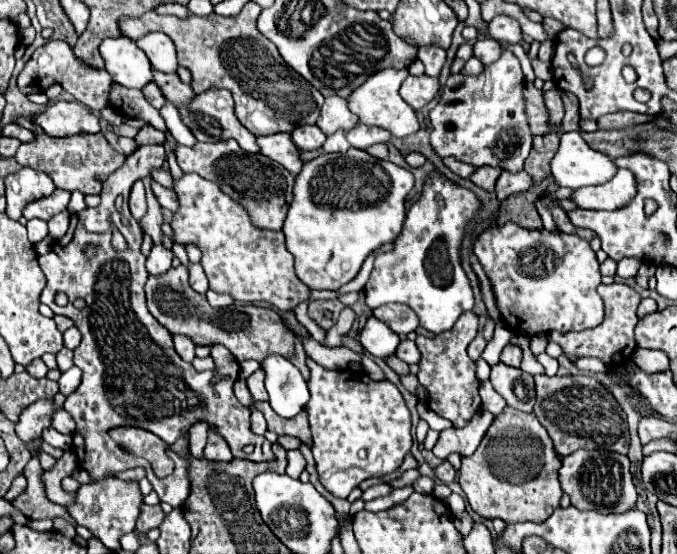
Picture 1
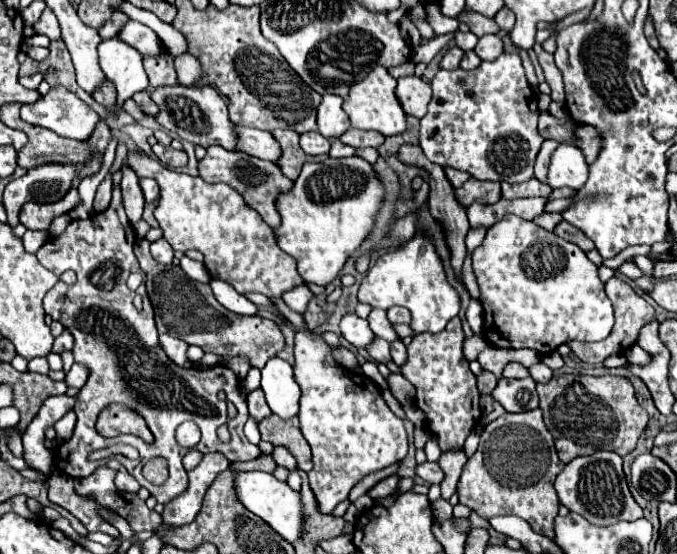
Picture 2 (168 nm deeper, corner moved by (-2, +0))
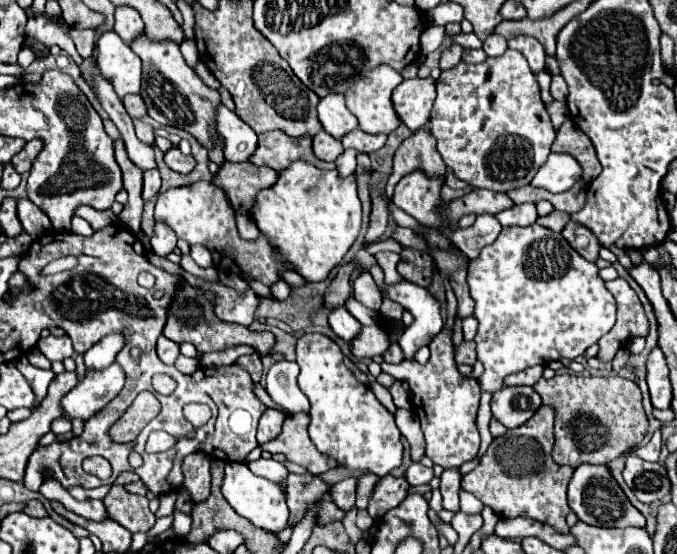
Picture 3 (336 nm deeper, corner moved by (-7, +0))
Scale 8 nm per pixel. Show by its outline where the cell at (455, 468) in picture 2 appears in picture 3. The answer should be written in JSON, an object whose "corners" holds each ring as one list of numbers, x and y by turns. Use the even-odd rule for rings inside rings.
{"corners":[[445,469,441,475,441,495,443,507,449,511,459,511,459,491,461,491,461,473,459,469]]}

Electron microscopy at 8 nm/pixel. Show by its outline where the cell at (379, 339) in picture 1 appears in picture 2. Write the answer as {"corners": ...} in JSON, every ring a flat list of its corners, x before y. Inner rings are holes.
{"corners":[[354,313,342,317,342,321,340,321,340,333,354,347,366,347,368,341,374,339,374,333,370,331,368,321,360,319]]}

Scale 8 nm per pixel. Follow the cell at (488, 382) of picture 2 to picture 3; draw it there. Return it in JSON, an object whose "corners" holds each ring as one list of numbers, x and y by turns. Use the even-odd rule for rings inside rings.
{"corners":[[537,223,535,225,529,225,529,227,503,227,503,231,495,239,495,243,483,247,481,249,481,255,469,263,467,283,469,283,469,289,471,289,471,297,475,299,475,317,479,319,479,331,475,335,477,359,485,365,485,371,479,377,481,391,495,393,495,391,503,389,503,379,507,375,517,373,517,371,523,371,527,367,547,365,549,361,557,361,557,359,575,359,587,347,595,345,603,335,607,335,611,331,611,327,615,325,615,299,607,291,605,281,599,277,599,267,595,263,591,263,591,261,585,261,585,257,581,257,579,253,575,253,575,249,571,249,571,245,567,245,567,241,563,241,563,235,561,233,555,233,553,235,551,229,545,229,545,227,537,225]]}

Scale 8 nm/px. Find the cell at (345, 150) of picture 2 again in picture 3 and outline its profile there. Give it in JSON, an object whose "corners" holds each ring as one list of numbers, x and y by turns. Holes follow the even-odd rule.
{"corners":[[347,149,347,151,343,151,339,157,337,157,337,171,339,171,339,175,343,175,343,177,347,177,347,175,351,175,353,171,355,171,355,167,357,167,357,151,353,151,353,149]]}

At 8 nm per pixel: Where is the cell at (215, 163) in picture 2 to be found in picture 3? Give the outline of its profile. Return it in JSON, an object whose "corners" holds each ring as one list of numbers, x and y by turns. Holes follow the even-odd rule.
{"corners":[[223,161,217,175,213,175,213,183,227,193,235,211,243,215,251,213,257,193,271,187,277,179,279,179,277,171,257,167,251,161,245,163]]}

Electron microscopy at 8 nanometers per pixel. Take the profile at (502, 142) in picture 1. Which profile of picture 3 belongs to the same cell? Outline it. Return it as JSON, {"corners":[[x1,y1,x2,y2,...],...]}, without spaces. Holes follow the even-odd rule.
{"corners":[[507,49,501,57,489,57,479,65,459,63,457,67,443,71,437,79,437,99,425,129,435,137,437,151,441,153,447,169,471,187,491,191,509,191,529,185,543,161,547,161,555,139,555,129,541,101,537,79,529,69,527,59,519,51,511,49]]}

